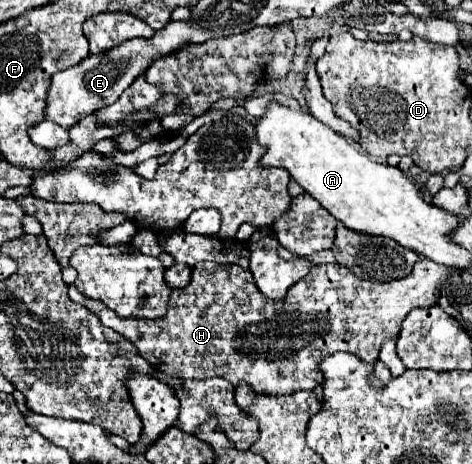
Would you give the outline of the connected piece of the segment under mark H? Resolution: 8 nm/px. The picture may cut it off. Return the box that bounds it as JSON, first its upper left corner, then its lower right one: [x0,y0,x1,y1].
[70,257,452,395]

